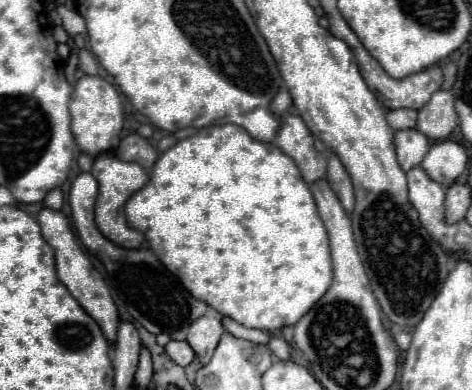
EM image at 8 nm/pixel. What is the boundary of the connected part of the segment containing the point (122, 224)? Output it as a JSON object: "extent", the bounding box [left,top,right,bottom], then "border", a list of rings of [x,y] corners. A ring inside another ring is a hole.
{"extent":[91,156,149,250],"border":[[[99,156],[93,164],[91,174],[95,176],[97,184],[99,184],[99,194],[97,194],[97,202],[95,202],[95,222],[97,228],[101,230],[101,234],[111,240],[113,244],[127,248],[127,250],[135,250],[143,244],[143,234],[129,228],[129,224],[125,222],[125,212],[123,206],[127,202],[129,196],[133,196],[139,188],[143,188],[149,180],[147,172],[135,164],[135,162],[123,162],[117,156]]]}

